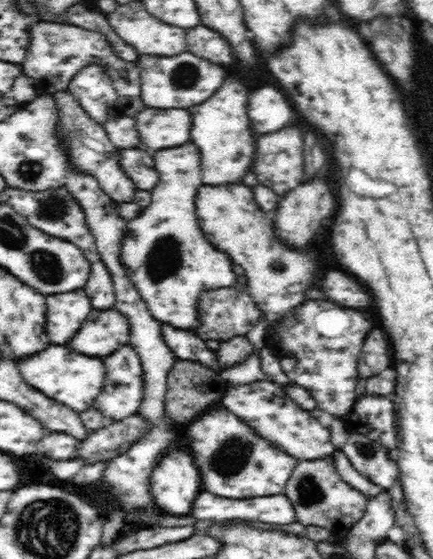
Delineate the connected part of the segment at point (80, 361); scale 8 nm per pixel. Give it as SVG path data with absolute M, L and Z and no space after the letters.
M48 346L46 350L34 354L32 358L22 358L16 362L18 373L26 384L43 392L48 398L66 405L74 412L84 412L94 404L105 383L106 368L100 358L76 354L66 346Z

